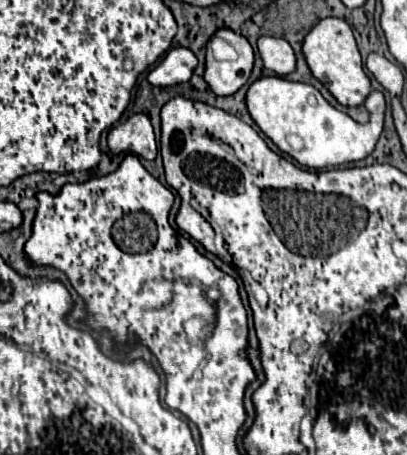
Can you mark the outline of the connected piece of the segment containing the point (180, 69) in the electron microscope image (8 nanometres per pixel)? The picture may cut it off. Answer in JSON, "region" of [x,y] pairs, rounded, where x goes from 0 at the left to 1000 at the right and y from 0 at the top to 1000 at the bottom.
{"region":[[[432,103],[408,116],[408,125],[369,156],[364,178],[388,191],[423,191],[467,178],[486,143],[482,121],[457,103]]]}

